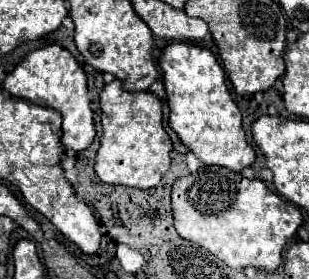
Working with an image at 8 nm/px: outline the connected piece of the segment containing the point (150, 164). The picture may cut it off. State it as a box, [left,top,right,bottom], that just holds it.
[96,78,172,188]

